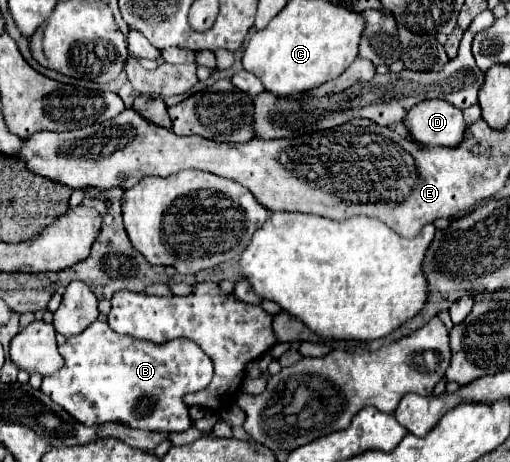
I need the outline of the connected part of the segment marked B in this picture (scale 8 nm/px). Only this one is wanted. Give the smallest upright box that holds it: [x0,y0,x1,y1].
[40,321,212,433]

